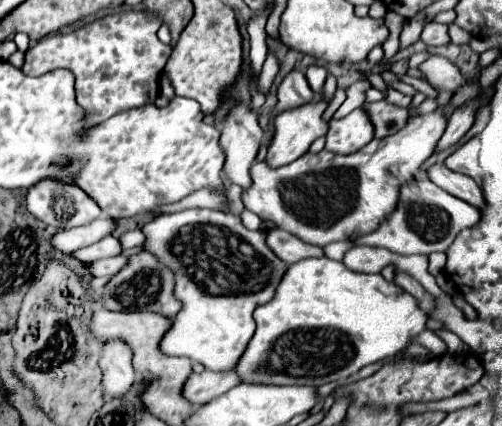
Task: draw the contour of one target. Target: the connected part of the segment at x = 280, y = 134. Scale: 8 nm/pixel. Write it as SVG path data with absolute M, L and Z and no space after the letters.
M320 93L314 101L308 101L308 103L300 105L300 107L288 109L288 111L280 111L280 113L274 117L274 123L272 123L272 133L274 133L274 137L272 137L270 147L268 147L266 163L272 165L272 167L288 165L288 163L296 161L302 153L306 153L314 139L324 137L326 131L328 131L328 121L322 119L322 113L326 111L326 107L328 107L328 99L324 97L324 93Z

